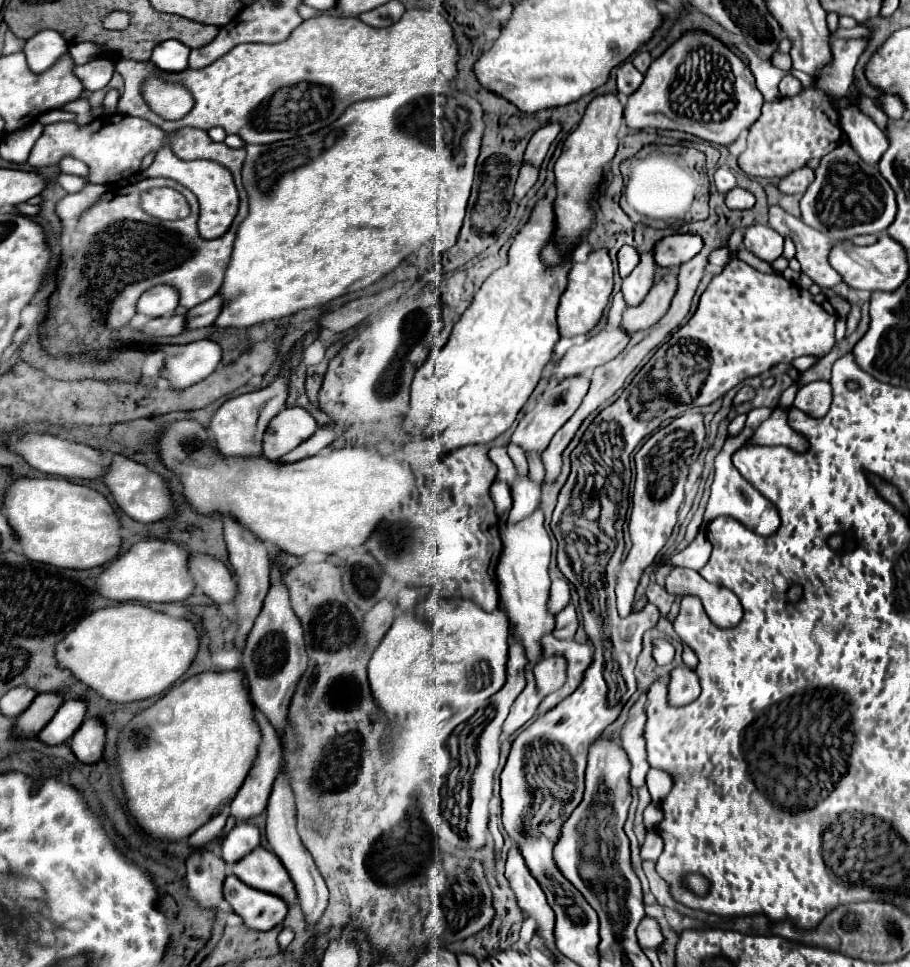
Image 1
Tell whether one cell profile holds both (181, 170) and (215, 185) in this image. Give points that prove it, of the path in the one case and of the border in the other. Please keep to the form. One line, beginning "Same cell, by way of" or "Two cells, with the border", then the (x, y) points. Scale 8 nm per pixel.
Same cell, by way of (198, 177)

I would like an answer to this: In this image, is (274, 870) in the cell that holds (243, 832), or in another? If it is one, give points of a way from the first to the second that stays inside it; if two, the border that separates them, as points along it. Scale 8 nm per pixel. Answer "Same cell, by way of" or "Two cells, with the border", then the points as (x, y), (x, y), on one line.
Two cells, with the border (229, 866), (243, 859), (256, 847), (261, 846)

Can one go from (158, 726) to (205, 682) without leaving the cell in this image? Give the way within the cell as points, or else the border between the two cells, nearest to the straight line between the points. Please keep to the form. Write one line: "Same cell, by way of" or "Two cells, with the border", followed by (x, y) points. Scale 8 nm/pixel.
Same cell, by way of (166, 730), (177, 720)

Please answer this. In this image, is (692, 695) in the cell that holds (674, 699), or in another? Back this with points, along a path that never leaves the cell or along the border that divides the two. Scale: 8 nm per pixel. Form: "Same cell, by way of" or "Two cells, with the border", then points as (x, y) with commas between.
Same cell, by way of (683, 697)

